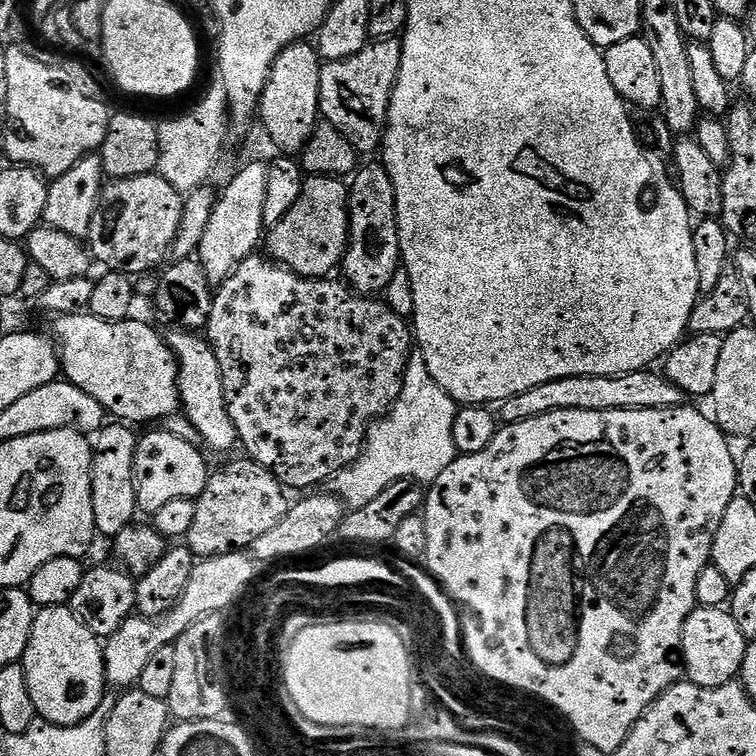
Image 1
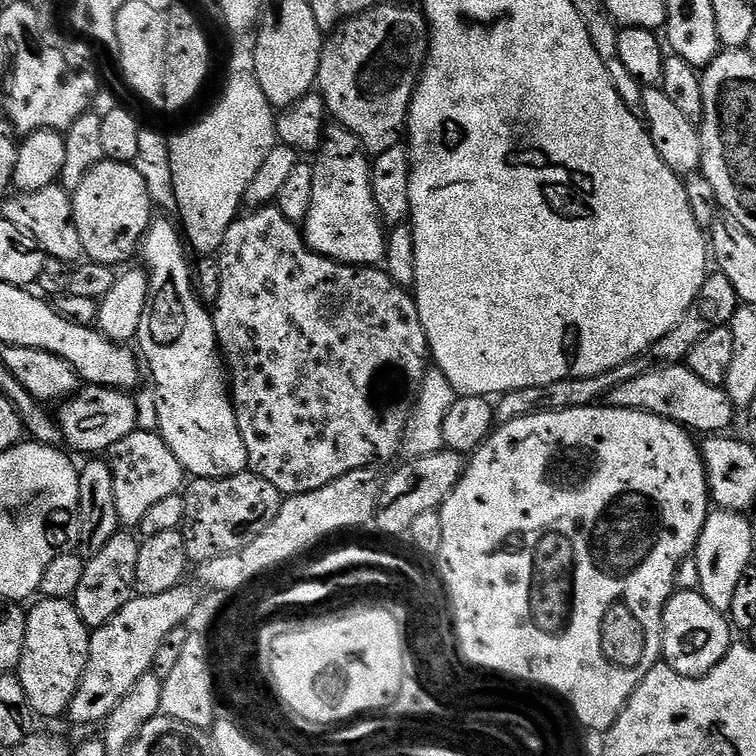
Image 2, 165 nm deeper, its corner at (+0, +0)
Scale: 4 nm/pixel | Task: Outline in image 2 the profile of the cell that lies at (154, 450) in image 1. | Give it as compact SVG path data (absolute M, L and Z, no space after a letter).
M137 430L126 434L126 438L121 438L119 442L114 442L114 446L108 448L106 459L110 466L110 474L114 474L114 506L125 529L139 529L150 506L162 502L162 498L177 495L185 487L186 473L182 462L174 458L174 450L166 446L159 431Z

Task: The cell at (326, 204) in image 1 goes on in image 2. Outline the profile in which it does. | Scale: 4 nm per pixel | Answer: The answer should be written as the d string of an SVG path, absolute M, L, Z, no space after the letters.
M329 123L324 129L324 141L320 143L318 155L315 157L314 198L310 201L310 214L302 225L304 241L318 254L336 260L339 264L357 266L376 266L383 261L384 251L388 249L386 225L378 210L378 202L374 202L372 189L372 165L369 153L360 146L360 139L340 124Z

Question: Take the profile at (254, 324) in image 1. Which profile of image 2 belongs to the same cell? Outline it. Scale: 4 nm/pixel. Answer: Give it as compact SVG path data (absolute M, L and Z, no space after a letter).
M275 206L253 208L237 216L230 230L226 230L218 259L222 270L222 290L218 290L212 321L216 327L220 355L230 377L234 414L248 455L247 471L258 478L266 478L270 486L274 486L285 497L290 497L310 494L310 490L322 490L322 486L342 478L342 474L372 468L379 460L390 459L402 448L416 401L420 399L420 387L426 383L427 376L424 375L430 369L428 339L418 318L415 295L409 289L399 288L388 277L387 271L379 267L339 264L336 260L318 254L304 241L303 231Z

